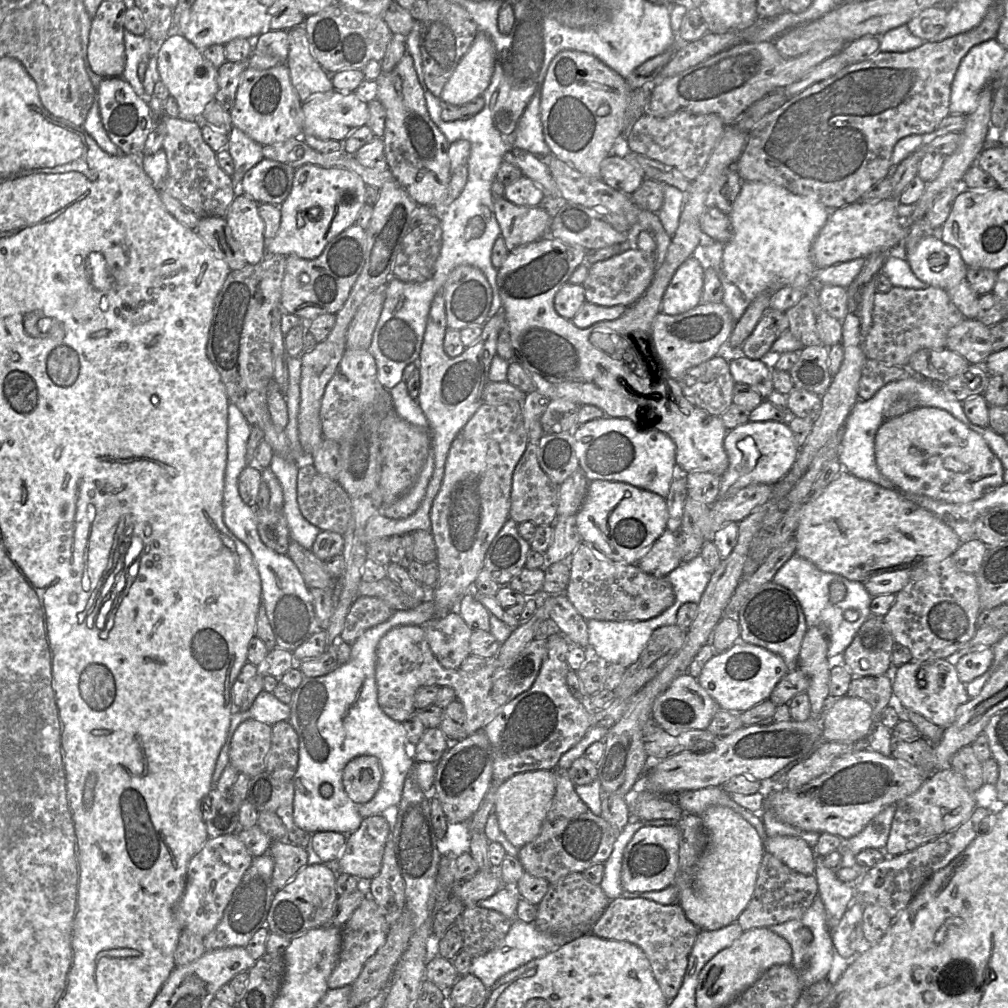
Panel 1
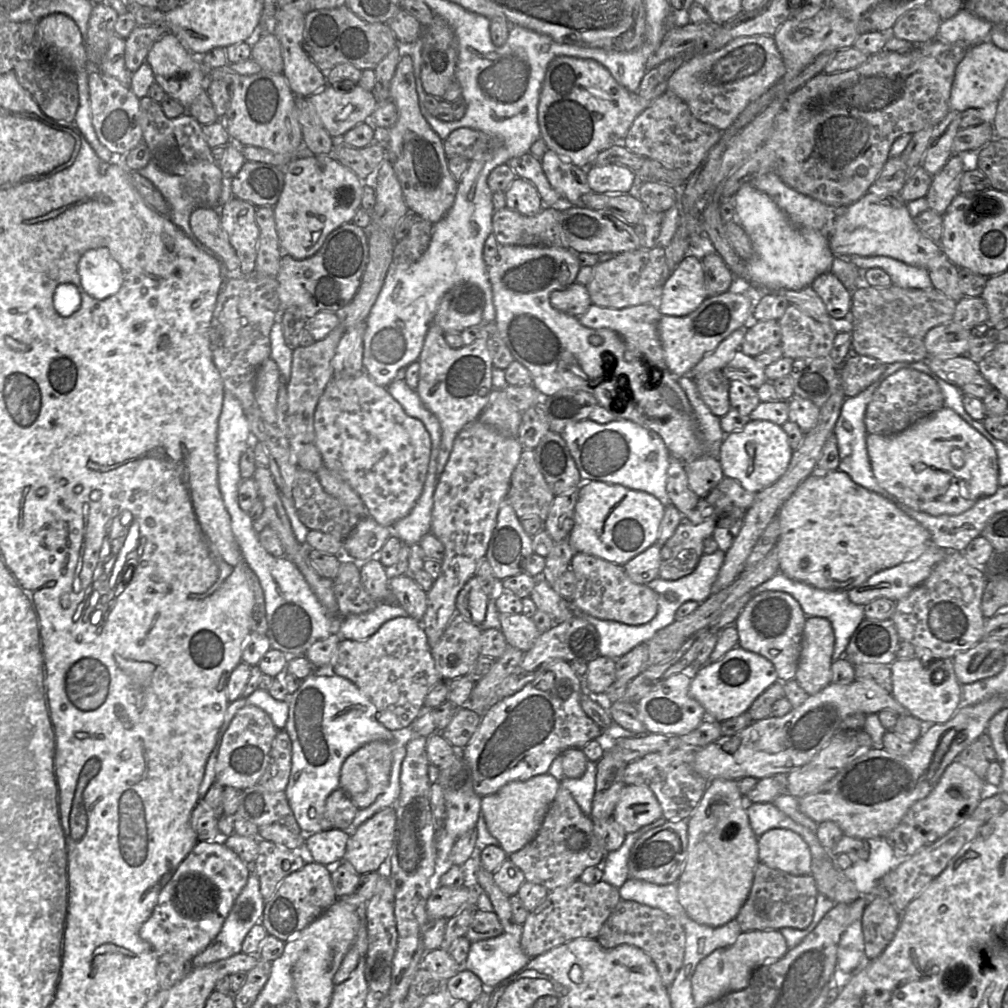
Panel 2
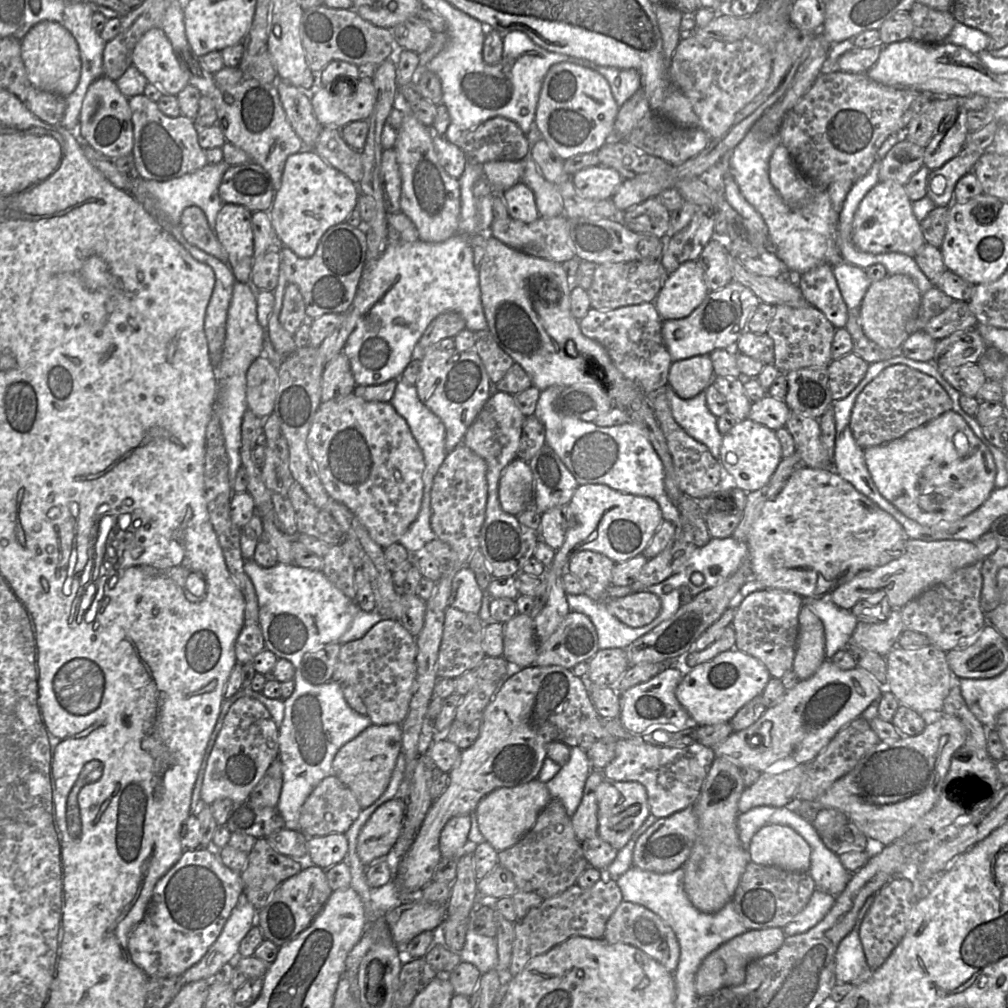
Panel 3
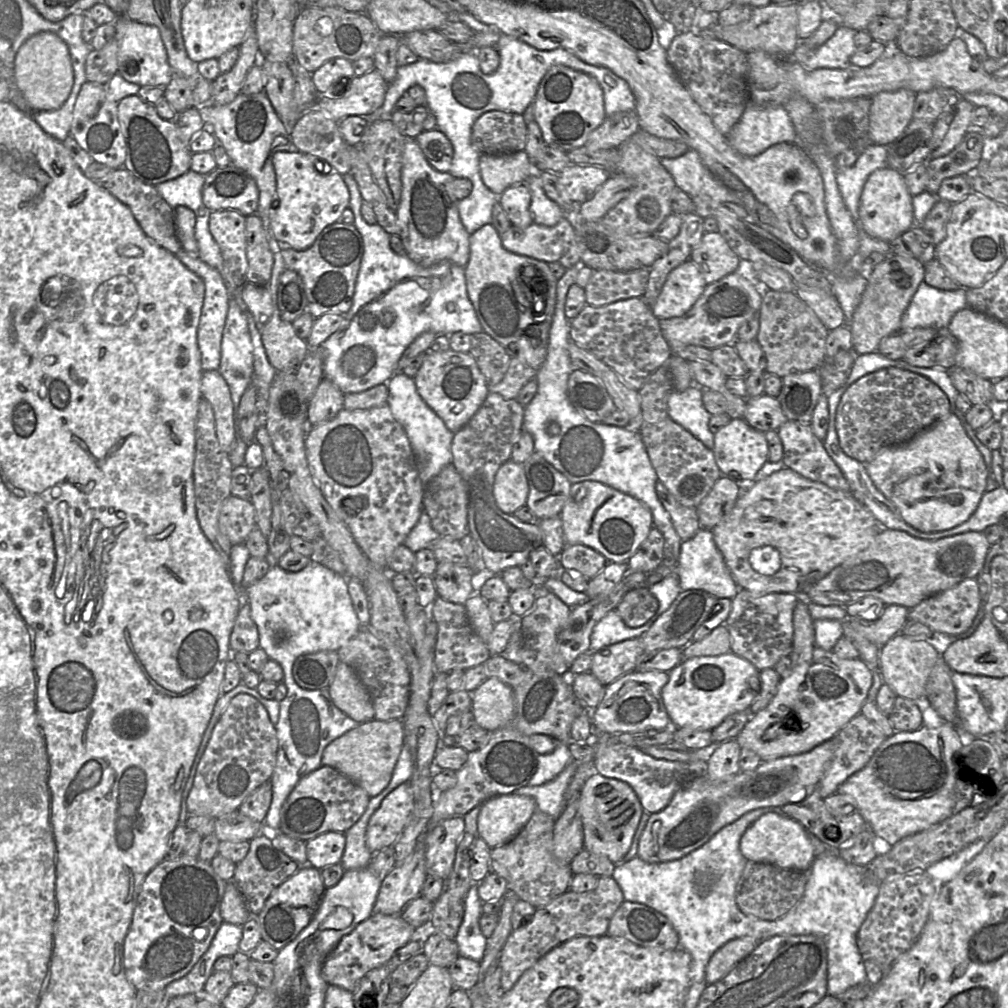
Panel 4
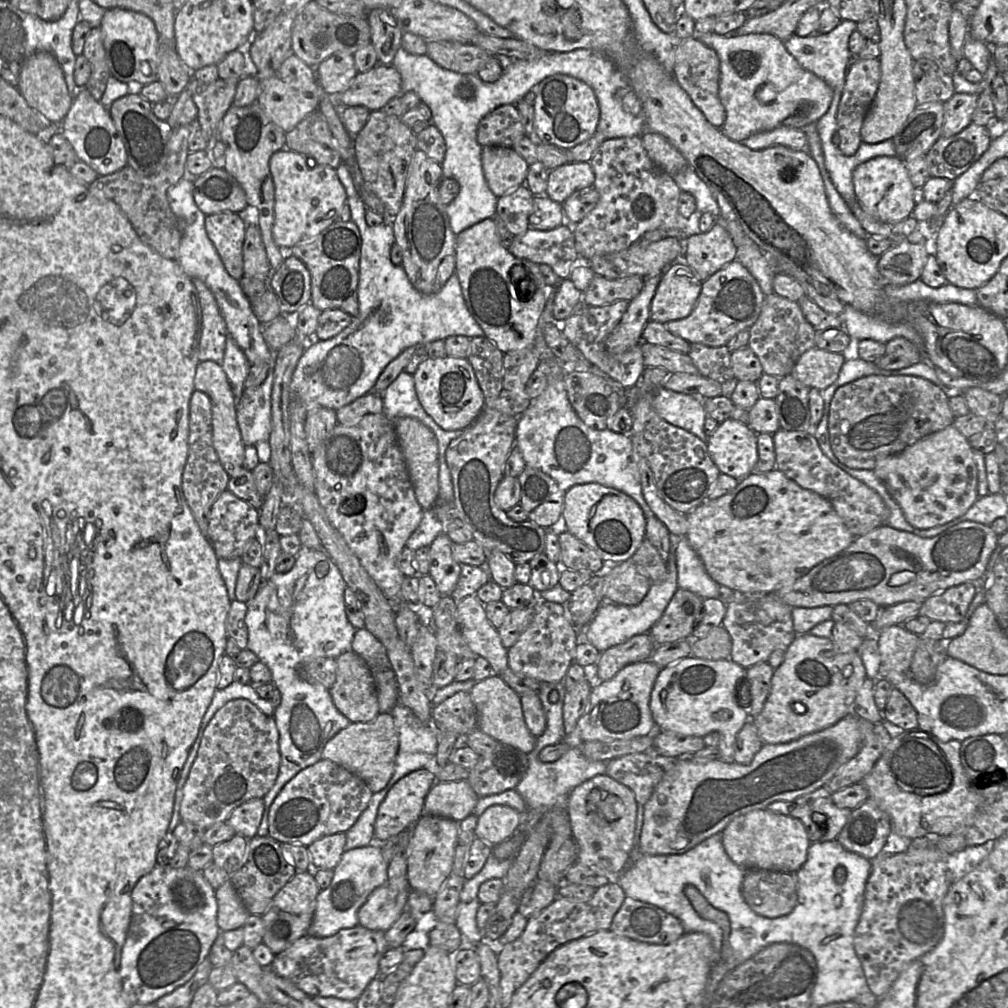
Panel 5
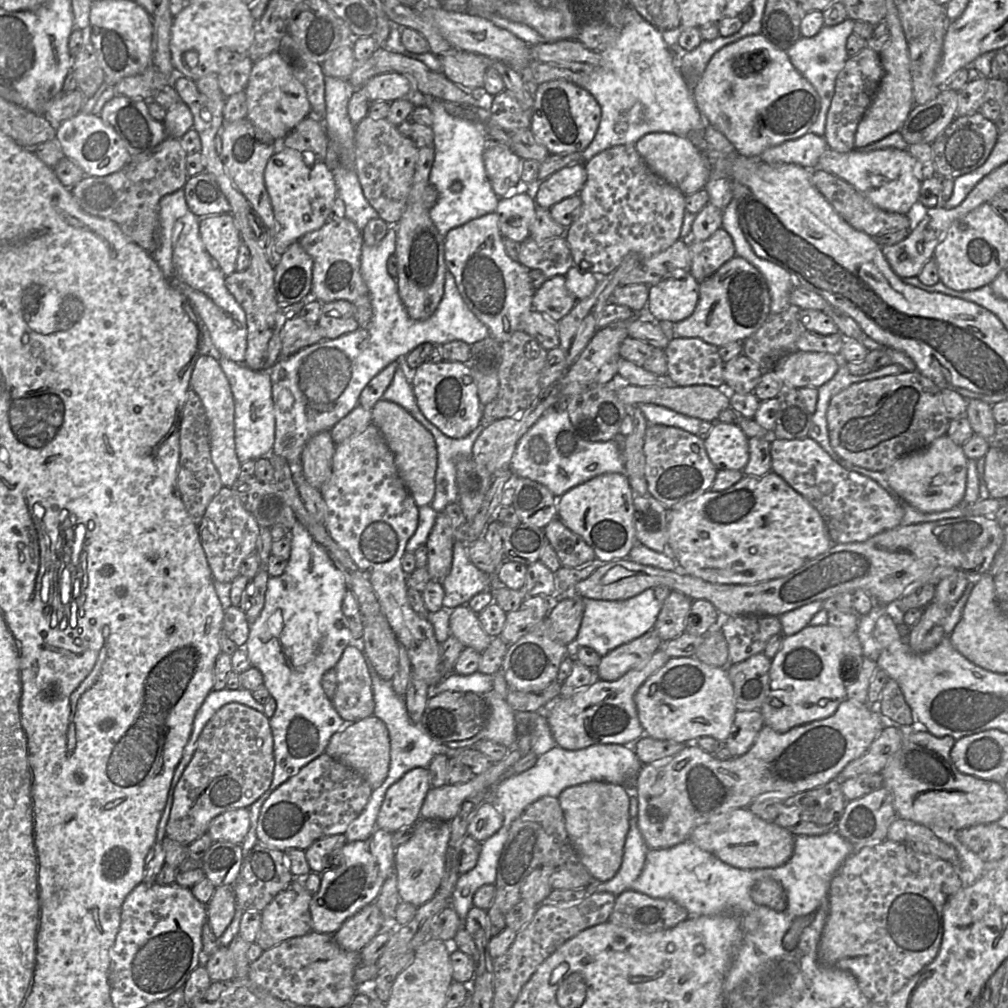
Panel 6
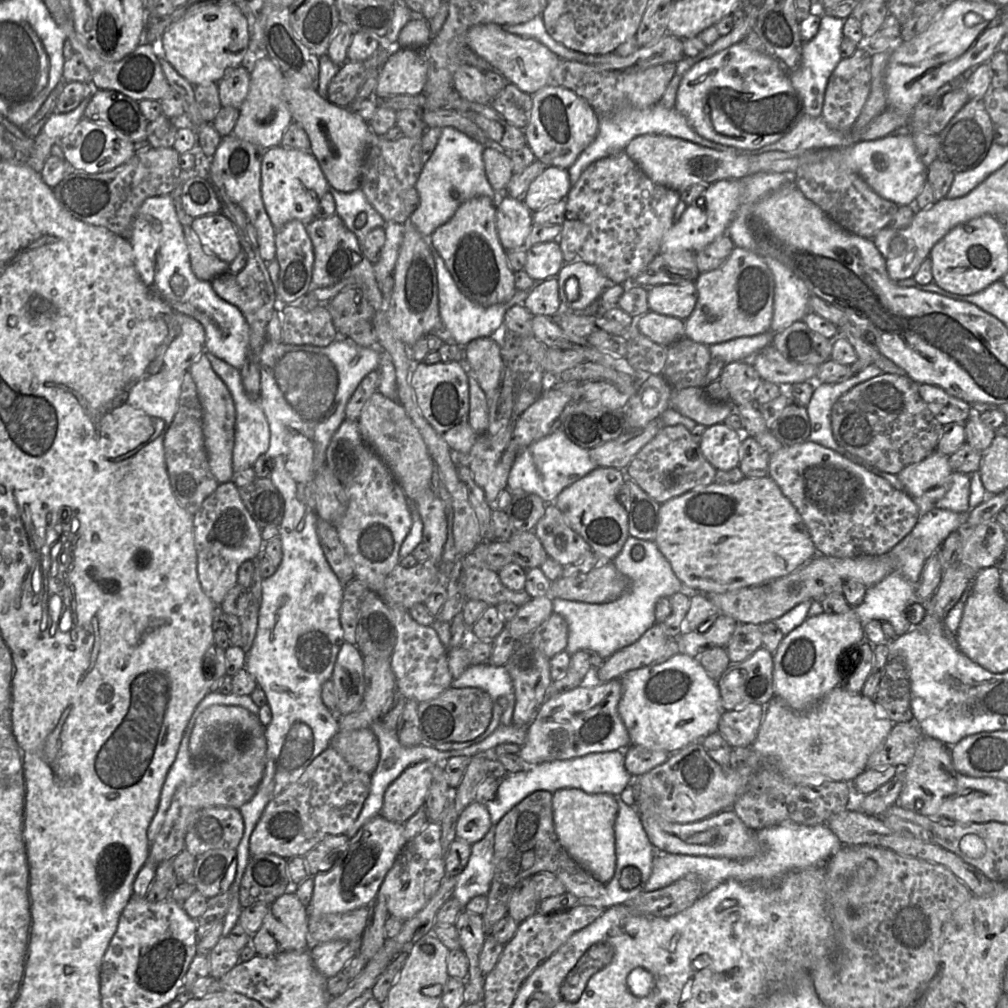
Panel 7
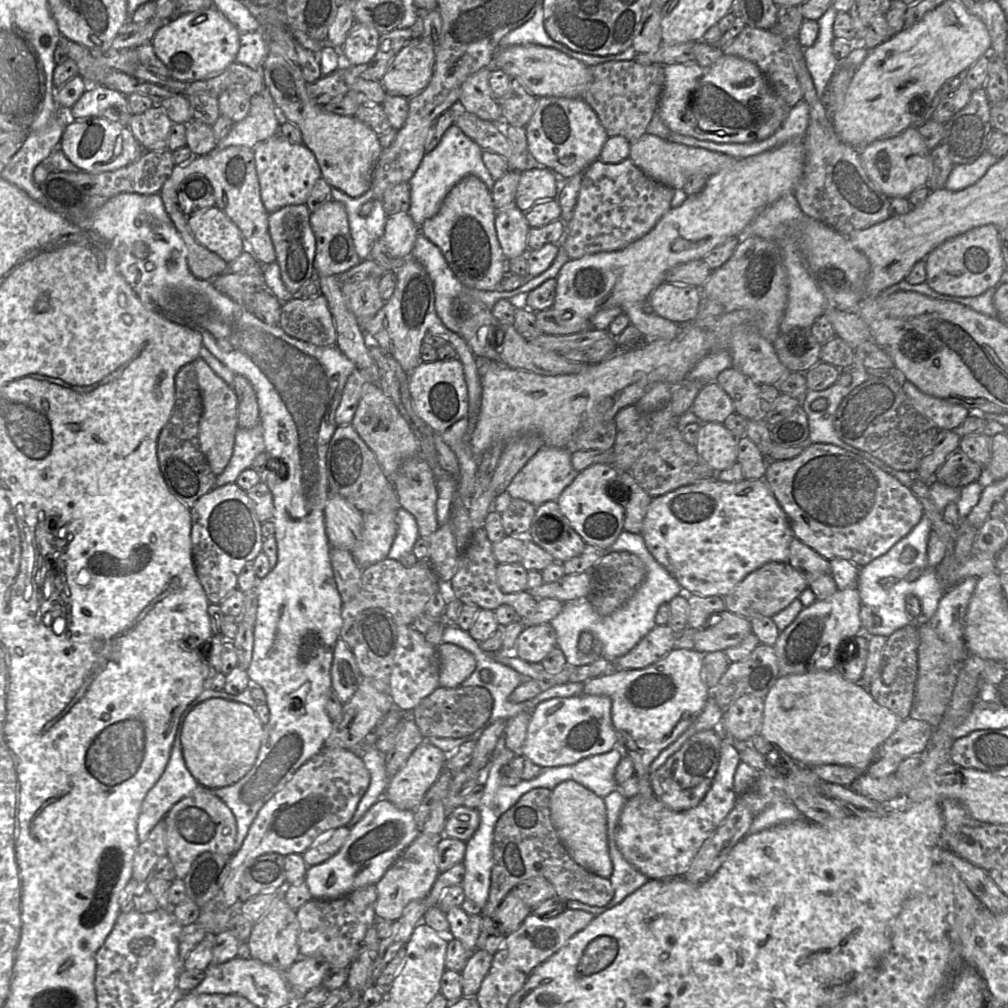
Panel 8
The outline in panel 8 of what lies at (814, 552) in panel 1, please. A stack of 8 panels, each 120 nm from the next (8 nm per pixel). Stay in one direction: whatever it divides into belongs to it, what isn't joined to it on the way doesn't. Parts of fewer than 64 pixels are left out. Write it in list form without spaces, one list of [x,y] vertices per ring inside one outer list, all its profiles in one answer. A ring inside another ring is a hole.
[[[712,478],[706,481],[683,486],[665,495],[652,498],[640,535],[643,537],[649,552],[653,555],[656,561],[660,563],[674,579],[676,579],[684,593],[721,597],[729,594],[748,574],[757,570],[764,564],[769,562],[787,563],[789,559],[790,544],[795,537],[787,515],[779,505],[766,481],[764,479],[745,478],[739,482],[723,482],[716,478]]]

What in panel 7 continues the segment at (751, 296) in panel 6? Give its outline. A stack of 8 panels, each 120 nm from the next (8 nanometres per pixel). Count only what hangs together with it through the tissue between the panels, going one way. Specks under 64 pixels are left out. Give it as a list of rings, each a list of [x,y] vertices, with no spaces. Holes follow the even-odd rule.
[[[735,246],[720,267],[700,274],[695,284],[698,300],[694,311],[685,320],[686,338],[711,346],[739,337],[751,337],[770,332],[775,285],[773,274],[760,254]]]

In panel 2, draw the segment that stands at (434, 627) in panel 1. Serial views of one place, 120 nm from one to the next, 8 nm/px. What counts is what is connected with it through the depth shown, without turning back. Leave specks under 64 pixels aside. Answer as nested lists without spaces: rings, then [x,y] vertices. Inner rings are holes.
[[[456,613],[439,641],[431,648],[435,667],[442,680],[467,675],[480,654],[483,629]]]

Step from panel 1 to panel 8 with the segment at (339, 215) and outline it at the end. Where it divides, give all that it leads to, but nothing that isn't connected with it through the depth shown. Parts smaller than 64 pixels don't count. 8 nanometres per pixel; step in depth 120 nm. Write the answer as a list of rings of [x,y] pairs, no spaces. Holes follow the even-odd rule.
[[[279,132],[253,149],[260,195],[271,214],[285,206],[306,204],[321,170],[311,150],[304,144],[292,144]]]

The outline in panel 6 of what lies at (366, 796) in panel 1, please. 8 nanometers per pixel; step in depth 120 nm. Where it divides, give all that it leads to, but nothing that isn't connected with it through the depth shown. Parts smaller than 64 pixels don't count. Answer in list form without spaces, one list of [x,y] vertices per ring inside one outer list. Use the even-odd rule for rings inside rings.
[[[374,715],[353,723],[347,723],[334,733],[325,753],[361,774],[372,789],[385,780],[390,762],[390,741],[385,723]]]

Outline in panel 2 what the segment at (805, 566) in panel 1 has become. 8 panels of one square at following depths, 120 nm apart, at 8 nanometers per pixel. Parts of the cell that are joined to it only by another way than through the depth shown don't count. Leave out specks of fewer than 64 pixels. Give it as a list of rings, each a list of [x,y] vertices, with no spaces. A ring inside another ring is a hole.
[[[777,572],[771,579],[757,586],[750,591],[752,597],[765,592],[765,591],[779,591],[785,592],[792,596],[801,606],[803,613],[806,617],[822,617],[832,625],[834,633],[834,651],[832,654],[832,663],[840,657],[843,657],[847,645],[852,637],[853,633],[865,619],[863,606],[852,603],[848,598],[848,592],[845,590],[841,591],[827,591],[817,589],[803,582],[799,582],[788,578],[781,572]]]

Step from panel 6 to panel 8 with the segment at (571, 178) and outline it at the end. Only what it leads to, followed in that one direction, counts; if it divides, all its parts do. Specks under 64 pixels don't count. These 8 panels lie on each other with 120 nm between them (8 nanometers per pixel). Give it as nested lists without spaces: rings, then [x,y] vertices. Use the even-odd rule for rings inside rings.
[[[536,165],[520,174],[514,201],[517,208],[526,213],[538,202],[557,199],[561,179],[552,170]]]

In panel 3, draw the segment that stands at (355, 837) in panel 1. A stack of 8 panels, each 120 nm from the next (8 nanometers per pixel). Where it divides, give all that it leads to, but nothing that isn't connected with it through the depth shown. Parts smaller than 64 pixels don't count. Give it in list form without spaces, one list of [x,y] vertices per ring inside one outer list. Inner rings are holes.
[[[395,797],[378,807],[357,838],[357,853],[361,862],[369,866],[376,860],[392,857],[392,850],[404,827],[406,801]]]

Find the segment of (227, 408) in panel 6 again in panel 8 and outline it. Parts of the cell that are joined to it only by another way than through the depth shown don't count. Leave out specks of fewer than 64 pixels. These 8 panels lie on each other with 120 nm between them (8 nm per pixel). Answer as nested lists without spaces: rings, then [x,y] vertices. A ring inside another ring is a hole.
[[[198,357],[193,364],[202,399],[199,446],[212,472],[218,476],[224,471],[233,453],[235,433],[238,428],[237,396],[232,386],[220,378],[202,358]]]

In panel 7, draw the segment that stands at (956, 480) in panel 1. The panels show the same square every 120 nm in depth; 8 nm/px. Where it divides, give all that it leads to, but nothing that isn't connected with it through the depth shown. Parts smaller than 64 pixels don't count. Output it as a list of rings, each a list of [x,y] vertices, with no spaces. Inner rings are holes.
[[[934,451],[924,460],[905,467],[897,477],[908,489],[912,499],[935,503],[950,487],[952,469],[948,459],[948,456]]]

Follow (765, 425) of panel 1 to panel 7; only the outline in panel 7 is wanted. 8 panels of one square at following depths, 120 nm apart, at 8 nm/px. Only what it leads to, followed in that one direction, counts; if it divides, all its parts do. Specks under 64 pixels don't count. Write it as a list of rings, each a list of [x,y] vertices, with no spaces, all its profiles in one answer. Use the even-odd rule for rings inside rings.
[[[719,423],[706,428],[699,447],[705,459],[717,471],[728,471],[740,464],[742,438],[742,432]]]

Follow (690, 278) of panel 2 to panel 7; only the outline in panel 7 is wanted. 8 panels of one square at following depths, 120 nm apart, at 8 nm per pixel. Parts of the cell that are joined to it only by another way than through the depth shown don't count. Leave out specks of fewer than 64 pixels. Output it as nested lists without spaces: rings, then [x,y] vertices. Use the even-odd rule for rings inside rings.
[[[695,282],[663,284],[648,288],[649,311],[686,320],[695,309],[698,291]]]

